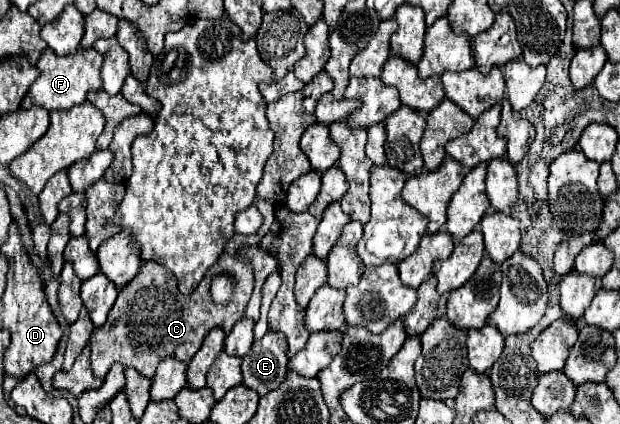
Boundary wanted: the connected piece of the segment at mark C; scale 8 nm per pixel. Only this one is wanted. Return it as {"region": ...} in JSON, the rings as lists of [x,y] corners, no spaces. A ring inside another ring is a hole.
{"region":[[[259,199],[257,209],[261,211],[261,215],[265,219],[263,225],[259,227],[259,231],[253,233],[253,235],[237,235],[235,233],[227,241],[223,255],[207,271],[207,275],[201,279],[199,287],[191,295],[181,295],[173,275],[167,269],[163,269],[159,263],[143,263],[137,277],[133,281],[129,281],[119,291],[117,301],[109,311],[107,323],[103,327],[95,329],[91,339],[89,339],[93,375],[103,379],[113,363],[121,363],[123,367],[133,367],[143,377],[151,379],[155,375],[157,365],[167,357],[177,357],[185,365],[189,365],[193,355],[201,347],[203,337],[213,327],[221,327],[225,333],[229,333],[233,329],[233,325],[243,317],[245,305],[247,305],[251,291],[253,291],[253,269],[251,269],[249,263],[237,259],[235,251],[241,245],[259,245],[261,237],[269,231],[271,223],[275,219],[273,217],[275,203]],[[215,271],[229,271],[237,279],[239,293],[237,293],[237,287],[235,287],[235,295],[231,297],[231,301],[227,305],[215,305],[209,299],[209,281],[215,275]]]}

